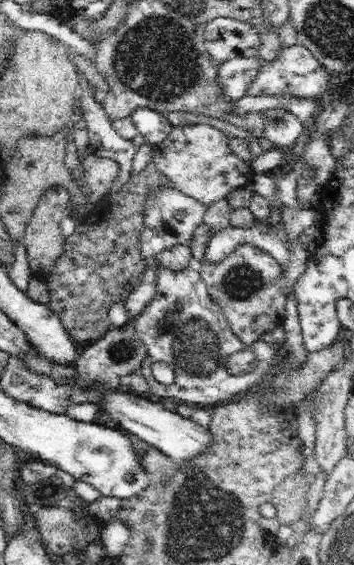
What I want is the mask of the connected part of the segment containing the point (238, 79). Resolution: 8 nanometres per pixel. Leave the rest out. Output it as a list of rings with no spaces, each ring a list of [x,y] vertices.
[[[234,58],[218,68],[223,98],[237,101],[247,96],[260,70],[261,59]]]

